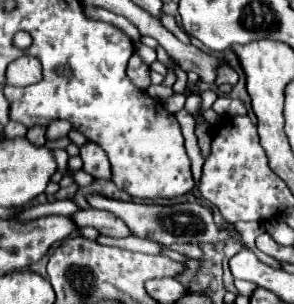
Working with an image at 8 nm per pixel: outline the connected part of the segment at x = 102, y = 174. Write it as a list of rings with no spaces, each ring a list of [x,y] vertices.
[[[86,142],[84,146],[80,146],[80,156],[84,160],[84,172],[92,174],[94,178],[110,180],[110,162],[106,158],[106,152],[96,142]]]

